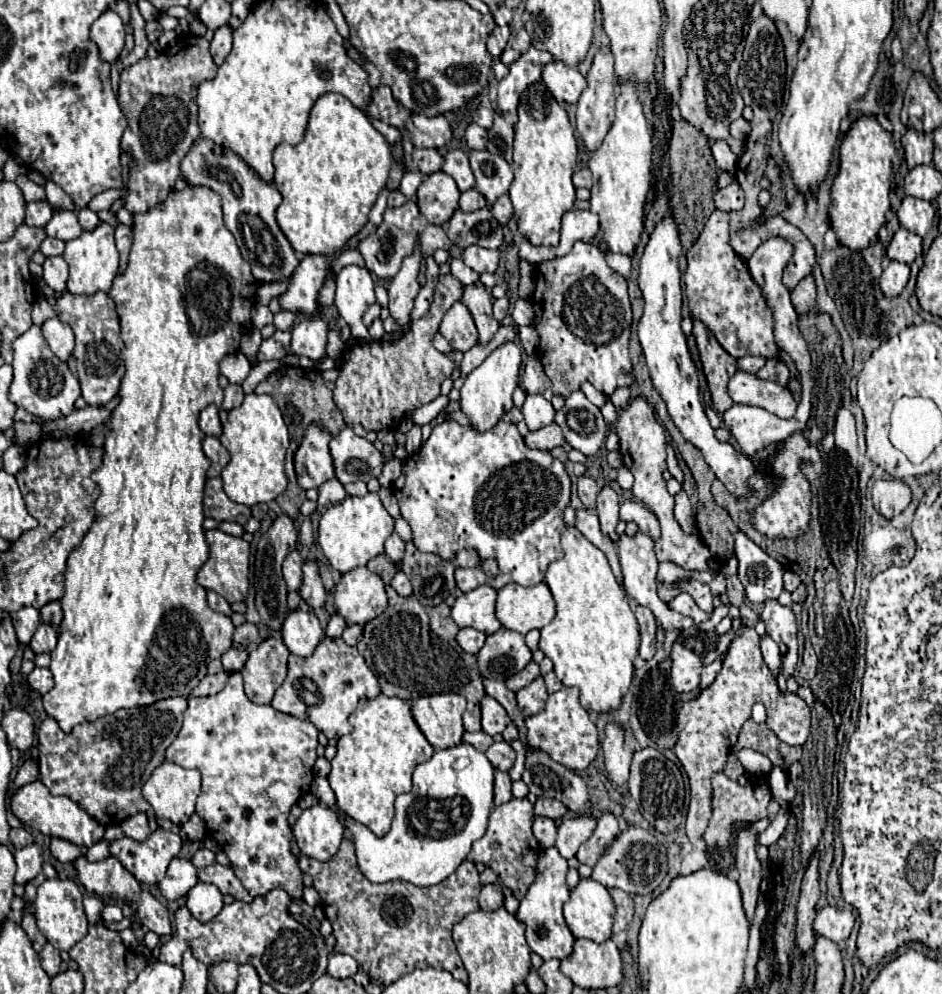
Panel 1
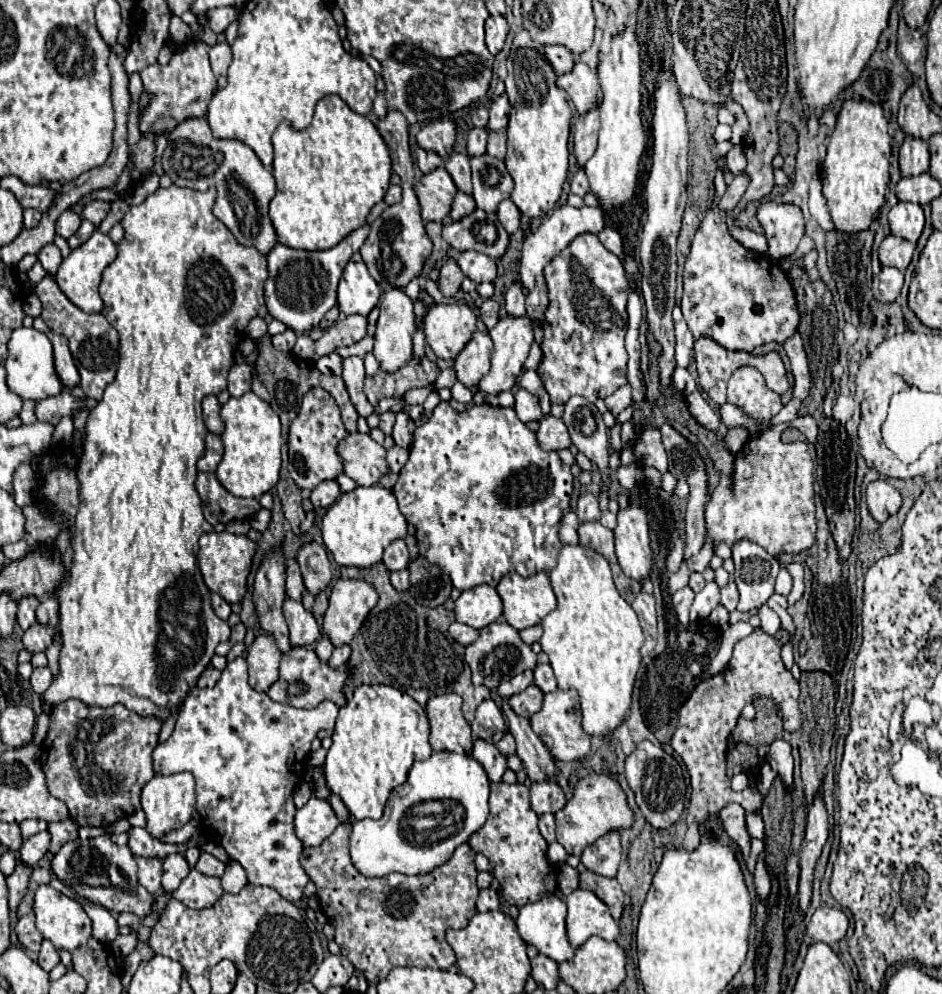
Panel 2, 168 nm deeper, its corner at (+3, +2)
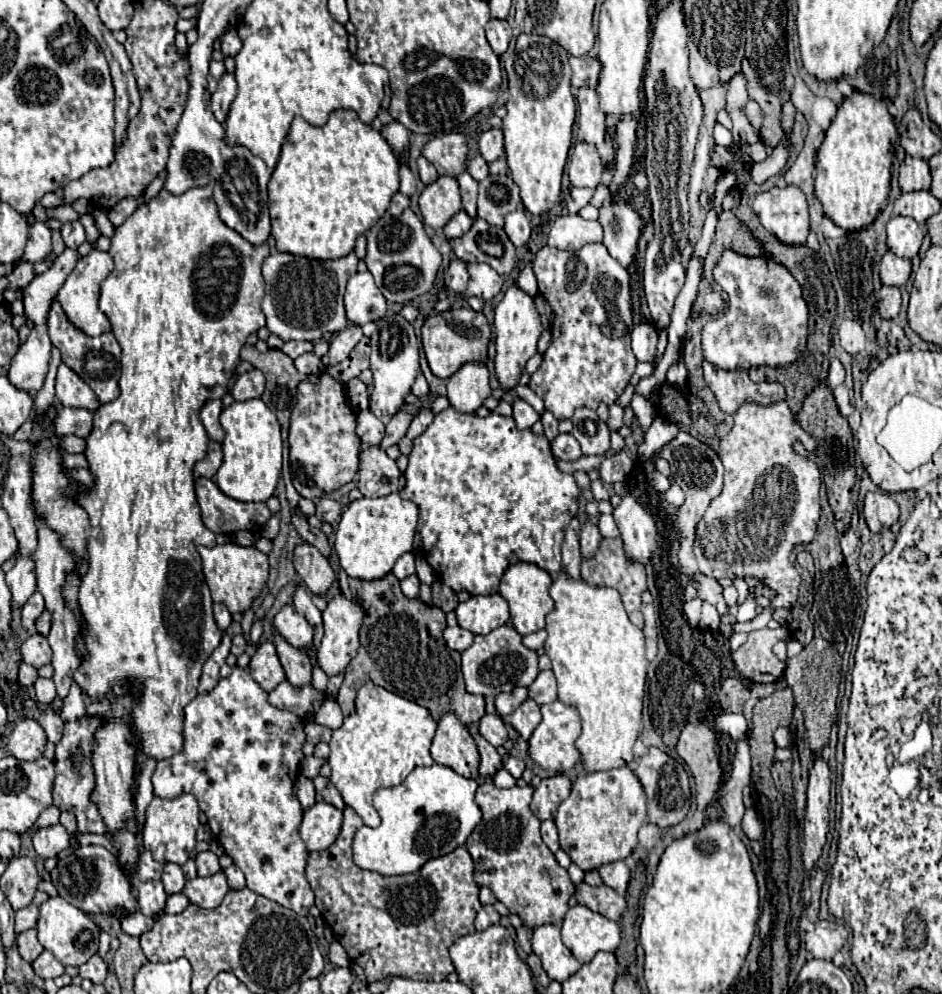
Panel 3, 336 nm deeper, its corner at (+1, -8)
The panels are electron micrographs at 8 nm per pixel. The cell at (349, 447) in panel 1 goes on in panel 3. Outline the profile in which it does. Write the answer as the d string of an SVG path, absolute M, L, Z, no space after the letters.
M364 447L360 453L358 489L364 497L384 497L400 491L400 469L386 451L378 447Z

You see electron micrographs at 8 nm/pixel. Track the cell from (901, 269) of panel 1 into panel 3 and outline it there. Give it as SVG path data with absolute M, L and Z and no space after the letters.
M882 285L882 289L876 295L878 299L878 311L882 319L894 319L900 311L900 289Z

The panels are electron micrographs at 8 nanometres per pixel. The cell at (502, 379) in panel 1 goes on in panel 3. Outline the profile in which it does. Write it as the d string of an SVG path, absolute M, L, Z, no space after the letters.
M516 283L506 289L502 301L494 309L494 329L496 329L496 375L502 387L514 387L522 375L526 361L536 353L538 337L542 335L540 315L536 311L534 297L522 291Z

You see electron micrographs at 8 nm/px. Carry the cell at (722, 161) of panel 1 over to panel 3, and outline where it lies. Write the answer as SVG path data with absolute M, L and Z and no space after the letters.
M720 123L714 125L714 143L716 145L722 145L722 147L732 147L734 145L732 133L726 127L722 127Z

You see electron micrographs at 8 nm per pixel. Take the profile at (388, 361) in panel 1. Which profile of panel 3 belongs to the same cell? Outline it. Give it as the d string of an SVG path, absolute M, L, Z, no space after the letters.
M454 259L450 263L450 267L444 271L444 283L450 291L454 293L462 293L468 285L468 269L466 263L460 259Z

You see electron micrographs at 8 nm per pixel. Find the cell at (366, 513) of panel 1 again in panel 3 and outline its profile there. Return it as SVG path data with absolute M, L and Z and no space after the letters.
M398 493L376 497L376 499L360 499L352 501L338 523L334 549L340 559L340 567L356 579L380 579L388 575L398 561L400 555L412 551L412 541L416 535L420 509L412 501L404 501Z

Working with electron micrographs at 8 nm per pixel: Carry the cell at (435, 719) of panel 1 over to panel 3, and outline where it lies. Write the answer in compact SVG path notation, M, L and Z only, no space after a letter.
M446 713L438 721L438 731L432 739L430 753L436 763L454 769L462 777L478 777L480 755L476 743L454 713Z

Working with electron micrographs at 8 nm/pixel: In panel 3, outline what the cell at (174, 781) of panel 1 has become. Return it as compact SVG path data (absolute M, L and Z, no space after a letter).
M190 793L180 795L176 799L154 797L146 809L146 821L144 821L144 831L142 831L144 849L148 849L158 863L172 861L172 863L184 865L196 851L196 831L200 825L198 815L200 815L198 801Z

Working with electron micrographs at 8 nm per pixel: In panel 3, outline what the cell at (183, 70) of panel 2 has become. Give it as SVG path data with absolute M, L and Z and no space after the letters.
M210 61L210 71L208 71L208 91L214 93L216 91L216 85L218 85L218 79L226 73L224 69L224 63L222 61Z

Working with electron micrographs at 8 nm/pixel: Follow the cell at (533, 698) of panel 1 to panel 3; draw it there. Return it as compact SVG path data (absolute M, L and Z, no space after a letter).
M526 699L512 715L510 715L510 725L520 733L522 739L530 739L532 731L536 729L536 725L540 723L540 707L536 701Z

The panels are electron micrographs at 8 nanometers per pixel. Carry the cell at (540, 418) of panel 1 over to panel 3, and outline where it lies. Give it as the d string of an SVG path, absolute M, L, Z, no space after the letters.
M516 399L514 405L512 405L512 409L514 409L512 417L514 417L518 429L530 429L540 419L540 415L532 409L532 405L528 405L522 399Z

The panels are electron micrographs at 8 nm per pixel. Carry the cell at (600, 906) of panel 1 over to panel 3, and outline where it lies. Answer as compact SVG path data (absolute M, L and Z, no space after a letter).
M574 905L564 917L562 941L580 963L588 963L598 951L616 951L620 929L604 915L584 905Z

